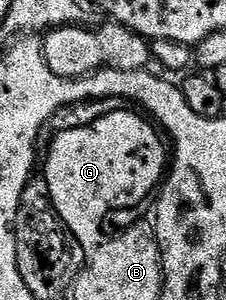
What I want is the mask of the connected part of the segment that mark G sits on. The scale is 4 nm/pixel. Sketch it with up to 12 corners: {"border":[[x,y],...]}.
{"border":[[109,112],[48,147],[50,191],[93,248],[107,192],[155,192],[162,135]]}

